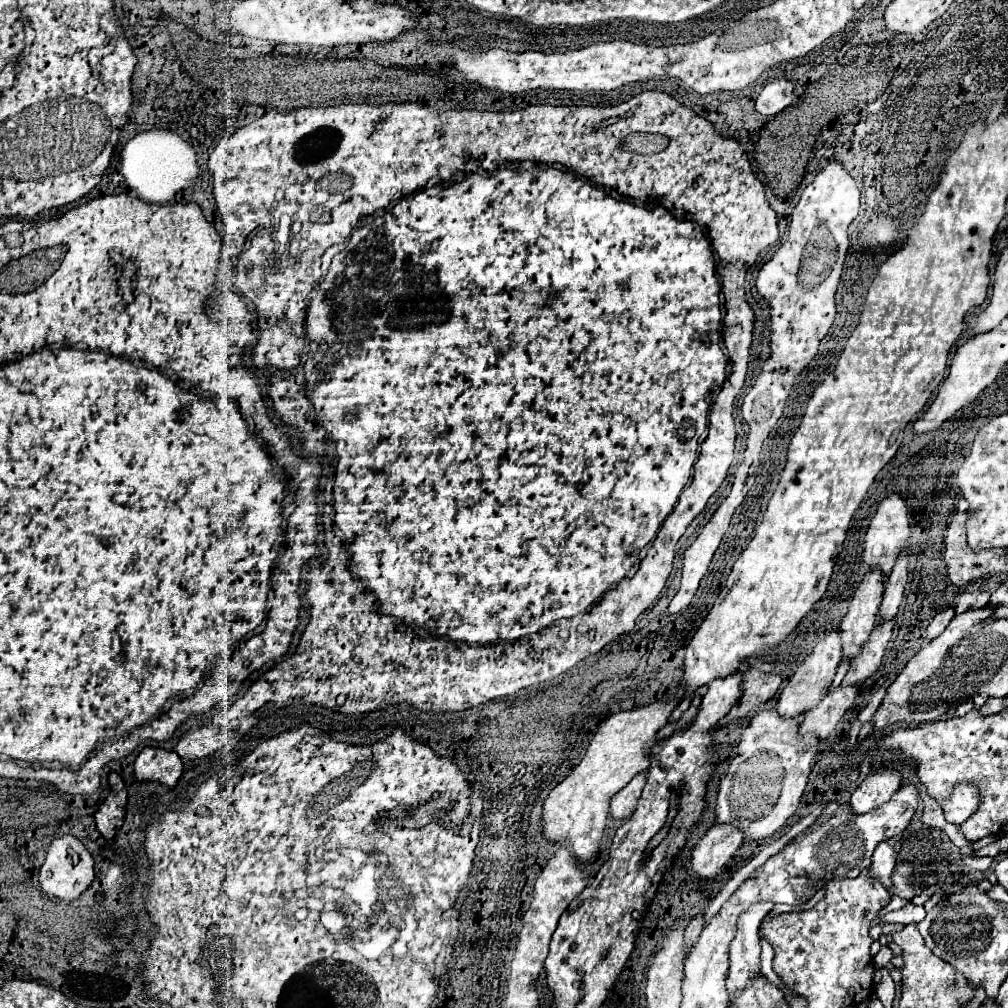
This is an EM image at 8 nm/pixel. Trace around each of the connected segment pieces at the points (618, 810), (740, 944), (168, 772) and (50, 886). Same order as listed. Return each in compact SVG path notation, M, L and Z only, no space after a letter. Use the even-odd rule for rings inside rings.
M637 774L623 790L619 790L611 798L611 816L619 820L629 818L637 808L637 800L641 796L643 786L645 786L645 774Z
M757 902L737 918L737 934L731 942L731 966L727 974L729 996L747 988L753 978L761 976L759 926L773 906L773 902Z
M145 748L135 760L137 782L161 782L167 788L175 788L183 774L183 760L163 748Z
M63 836L53 840L53 844L47 848L47 856L45 856L45 864L41 866L39 872L39 882L41 888L51 894L57 896L61 900L77 900L95 880L95 870L93 870L93 856L89 854L89 850L81 844L81 840L77 840L75 836Z

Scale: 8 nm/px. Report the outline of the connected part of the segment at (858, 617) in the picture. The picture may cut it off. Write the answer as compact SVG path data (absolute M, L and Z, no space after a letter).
M871 568L849 602L849 612L841 622L841 640L843 640L843 660L849 660L861 652L861 646L867 642L869 634L875 628L875 616L883 598L885 576L879 568Z

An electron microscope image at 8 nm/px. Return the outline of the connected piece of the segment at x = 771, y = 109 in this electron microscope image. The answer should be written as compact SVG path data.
M783 78L771 80L759 94L755 110L763 116L775 116L795 102L795 84Z

